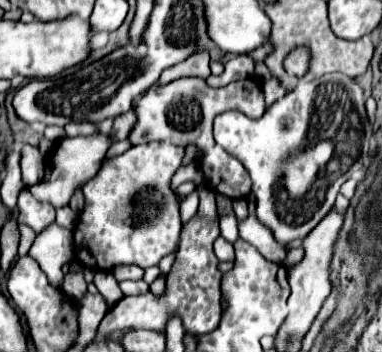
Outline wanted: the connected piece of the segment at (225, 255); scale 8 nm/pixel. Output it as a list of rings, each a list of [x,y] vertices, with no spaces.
[[[221,235],[215,239],[215,255],[219,261],[233,261],[233,245]]]

